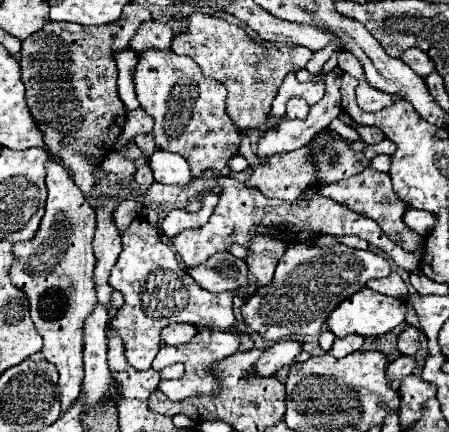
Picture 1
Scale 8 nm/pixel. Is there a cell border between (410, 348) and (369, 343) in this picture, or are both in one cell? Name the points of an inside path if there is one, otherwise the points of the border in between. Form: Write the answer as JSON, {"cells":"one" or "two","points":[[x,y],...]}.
{"cells":"two","points":[[401,355],[397,347],[398,334],[409,326]]}

